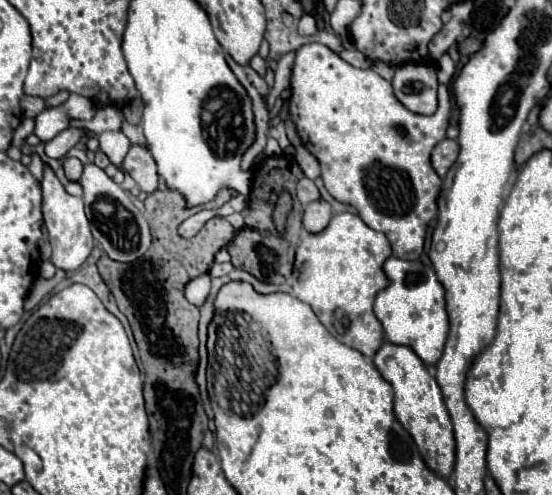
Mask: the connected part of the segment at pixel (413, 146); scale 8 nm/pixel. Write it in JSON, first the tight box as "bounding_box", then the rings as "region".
{"bounding_box":[291,44,451,258],"region":[[[307,44],[297,50],[297,58],[291,74],[291,108],[293,122],[301,136],[303,146],[319,160],[321,176],[329,194],[345,204],[357,208],[361,220],[387,236],[393,256],[397,258],[419,258],[425,242],[425,228],[437,214],[435,198],[439,194],[441,178],[431,168],[431,150],[445,138],[449,126],[451,96],[449,88],[441,84],[437,88],[439,106],[431,116],[409,112],[395,98],[391,84],[371,68],[361,70],[341,60],[333,50],[323,44]]]}

